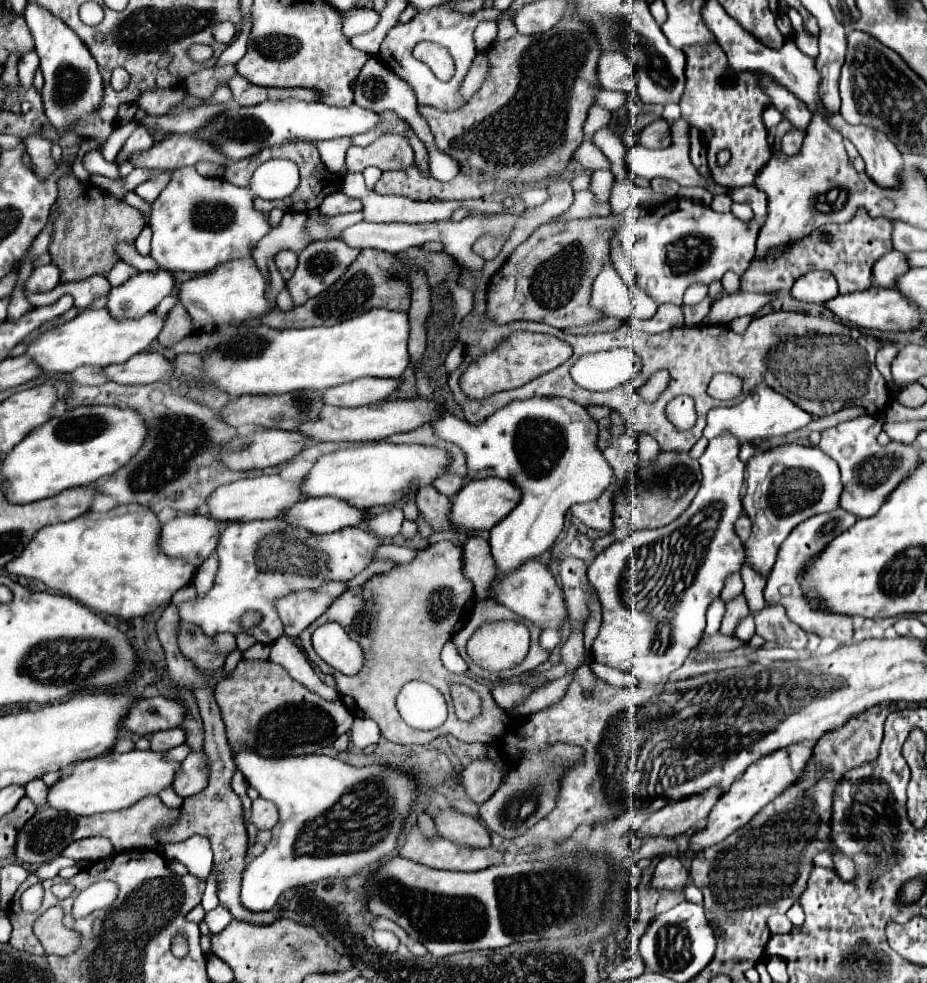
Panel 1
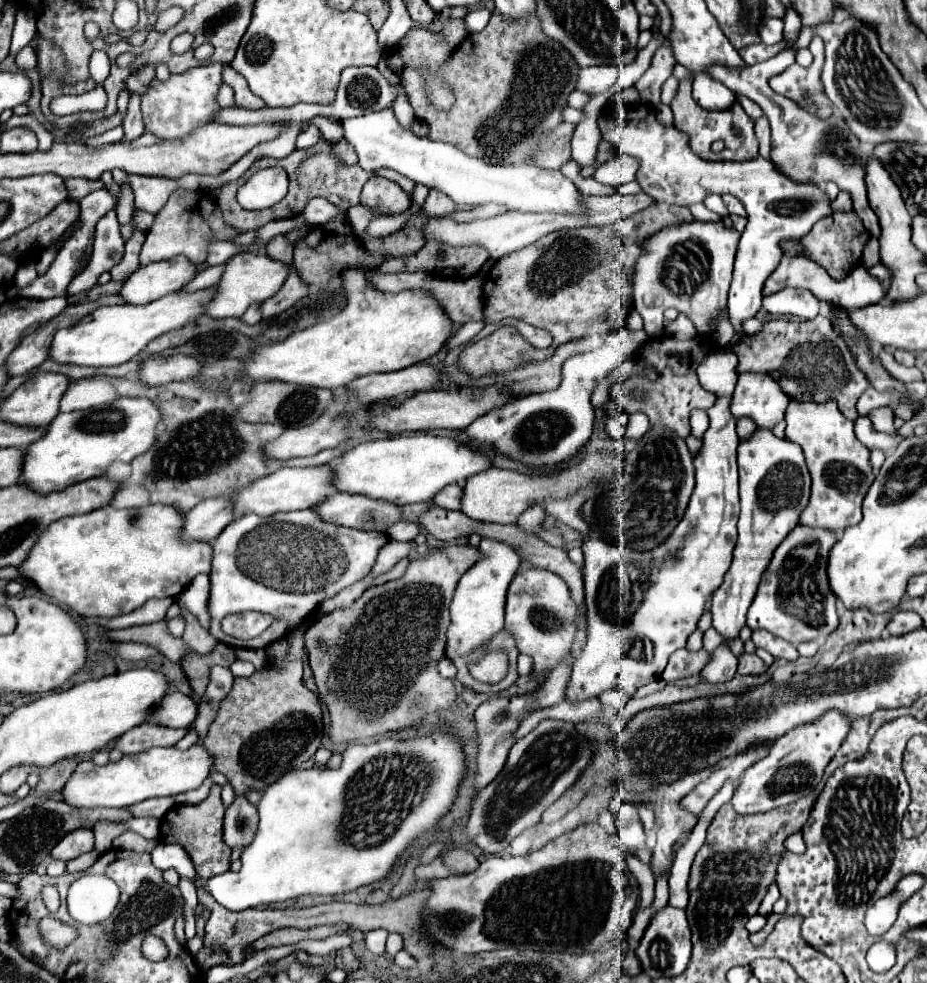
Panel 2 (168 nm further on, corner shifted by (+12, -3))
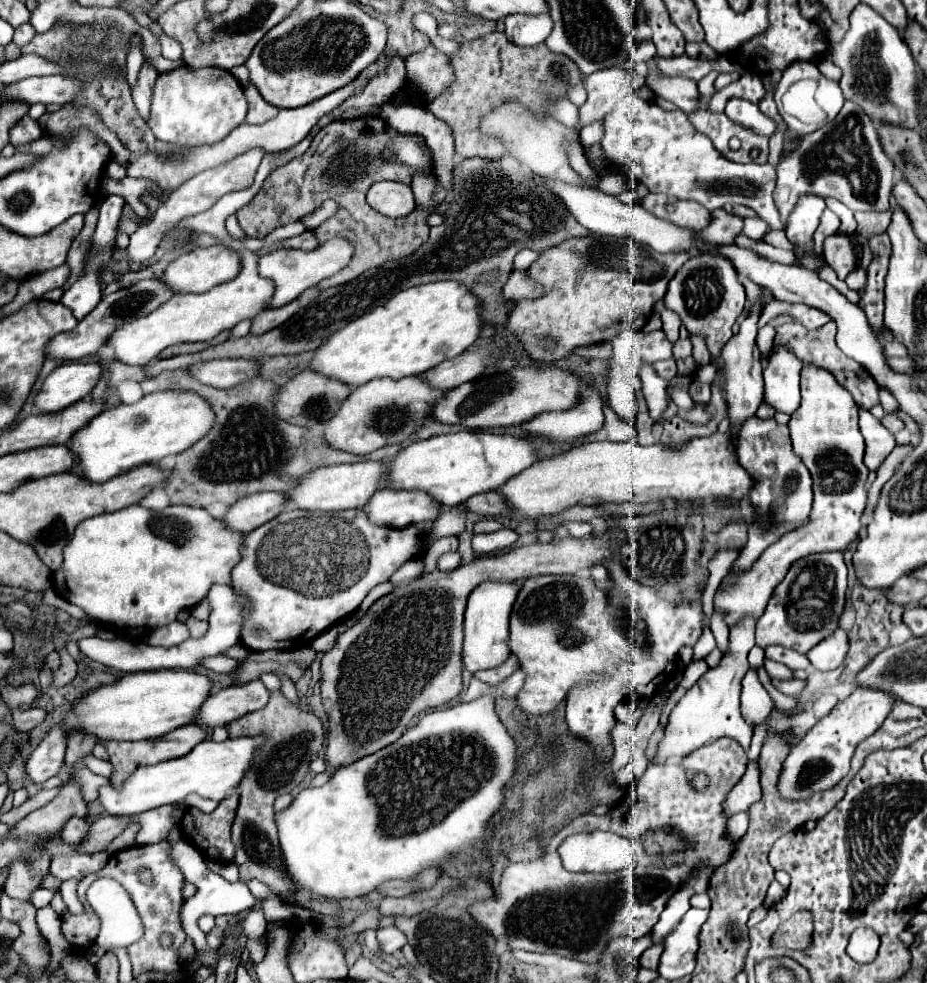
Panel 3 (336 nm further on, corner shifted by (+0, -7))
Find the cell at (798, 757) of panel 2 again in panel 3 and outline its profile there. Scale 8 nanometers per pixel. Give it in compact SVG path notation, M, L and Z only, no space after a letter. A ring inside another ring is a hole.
M858 687L848 699L840 701L790 751L788 759L784 761L784 771L778 783L780 793L786 799L806 799L816 791L830 789L832 785L836 785L848 773L850 759L854 755L858 741L870 737L882 725L882 721L888 717L896 701L898 699L894 693L872 687Z

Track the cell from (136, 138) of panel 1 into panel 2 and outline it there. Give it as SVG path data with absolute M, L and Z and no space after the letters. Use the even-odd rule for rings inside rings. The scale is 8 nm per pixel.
M132 95L130 97L130 105L128 105L128 113L124 117L124 139L122 141L134 141L144 133L144 123L142 123L142 113L140 113L140 95Z

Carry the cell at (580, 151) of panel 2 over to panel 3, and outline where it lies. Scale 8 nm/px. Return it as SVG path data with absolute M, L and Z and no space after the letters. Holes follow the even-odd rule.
M596 121L594 125L588 125L586 129L582 129L580 139L582 139L582 145L586 149L592 147L592 145L598 145L598 141L602 139L602 125L600 125L600 121Z

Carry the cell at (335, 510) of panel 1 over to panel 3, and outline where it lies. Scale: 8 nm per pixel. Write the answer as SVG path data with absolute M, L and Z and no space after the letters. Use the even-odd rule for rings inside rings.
M382 489L364 507L370 521L382 527L408 527L438 517L438 503L422 491Z

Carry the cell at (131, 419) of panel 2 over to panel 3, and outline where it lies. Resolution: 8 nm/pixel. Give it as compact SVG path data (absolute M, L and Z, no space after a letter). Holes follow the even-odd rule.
M158 391L144 395L138 403L118 405L94 417L68 445L80 459L76 473L92 483L104 483L138 465L158 463L168 455L186 451L200 441L214 425L212 405L194 391Z

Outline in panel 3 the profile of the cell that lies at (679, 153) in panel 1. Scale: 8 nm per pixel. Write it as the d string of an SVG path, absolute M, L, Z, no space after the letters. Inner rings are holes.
M610 173L610 175L604 175L600 177L598 181L598 189L602 193L610 193L610 195L620 195L622 189L624 189L624 177L618 175L618 173Z

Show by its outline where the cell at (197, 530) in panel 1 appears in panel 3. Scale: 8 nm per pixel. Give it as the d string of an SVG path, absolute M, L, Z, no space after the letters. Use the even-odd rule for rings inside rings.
M254 493L234 503L222 519L226 521L226 525L230 525L230 529L240 533L250 533L252 529L280 515L286 503L288 503L286 493Z

